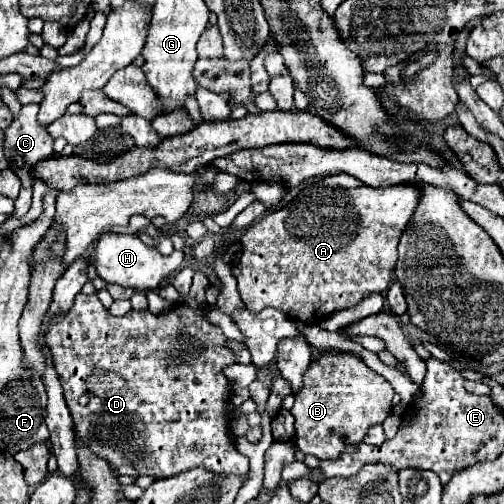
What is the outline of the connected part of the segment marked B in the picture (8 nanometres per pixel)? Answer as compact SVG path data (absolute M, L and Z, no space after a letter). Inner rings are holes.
M325 352L319 358L315 358L309 366L309 372L305 372L303 386L295 394L295 406L291 408L291 414L295 416L295 434L297 434L297 448L303 454L313 454L317 458L337 458L347 444L359 444L369 426L385 422L385 418L391 414L391 400L395 392L391 384L373 372L361 358L357 358L351 352Z

